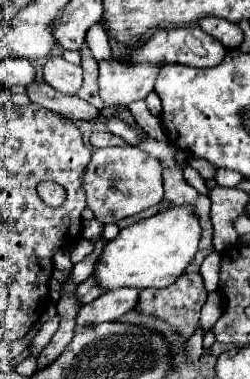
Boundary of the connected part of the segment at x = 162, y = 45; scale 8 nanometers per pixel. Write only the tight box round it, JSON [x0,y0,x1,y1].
[99,27,227,107]

